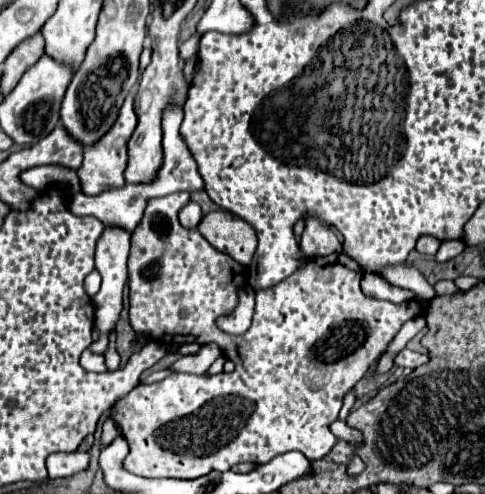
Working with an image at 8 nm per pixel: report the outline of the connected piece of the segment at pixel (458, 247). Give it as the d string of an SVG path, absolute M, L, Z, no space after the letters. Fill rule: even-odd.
M447 240L447 242L441 242L437 254L435 254L435 260L437 262L449 262L453 260L455 256L459 256L463 252L463 244L459 240Z

